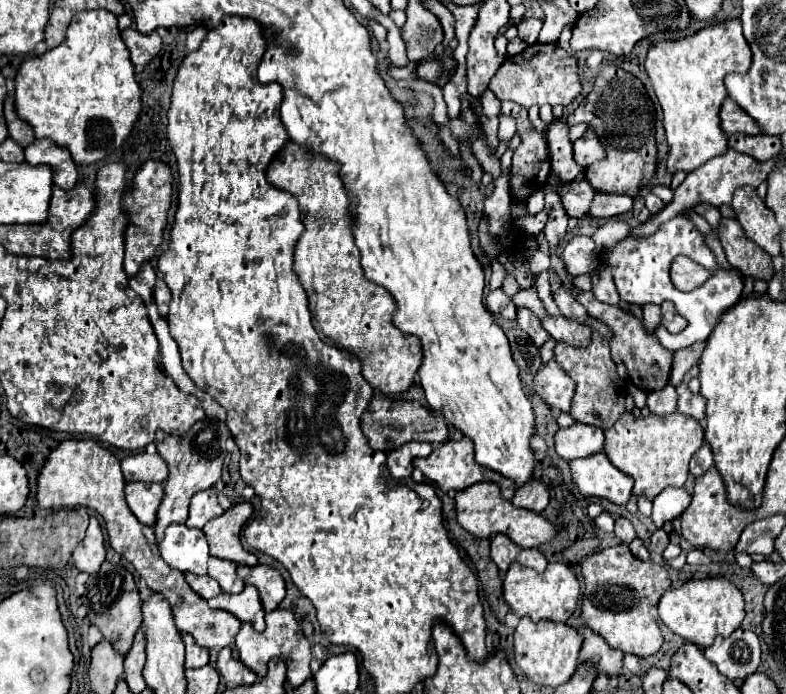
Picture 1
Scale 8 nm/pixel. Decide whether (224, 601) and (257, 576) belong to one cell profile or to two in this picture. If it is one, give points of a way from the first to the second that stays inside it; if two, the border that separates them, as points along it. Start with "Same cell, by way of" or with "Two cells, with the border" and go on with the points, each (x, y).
Two cells, with the border (245, 585), (255, 586), (259, 590), (259, 597), (262, 601), (262, 606), (264, 607), (265, 611)

